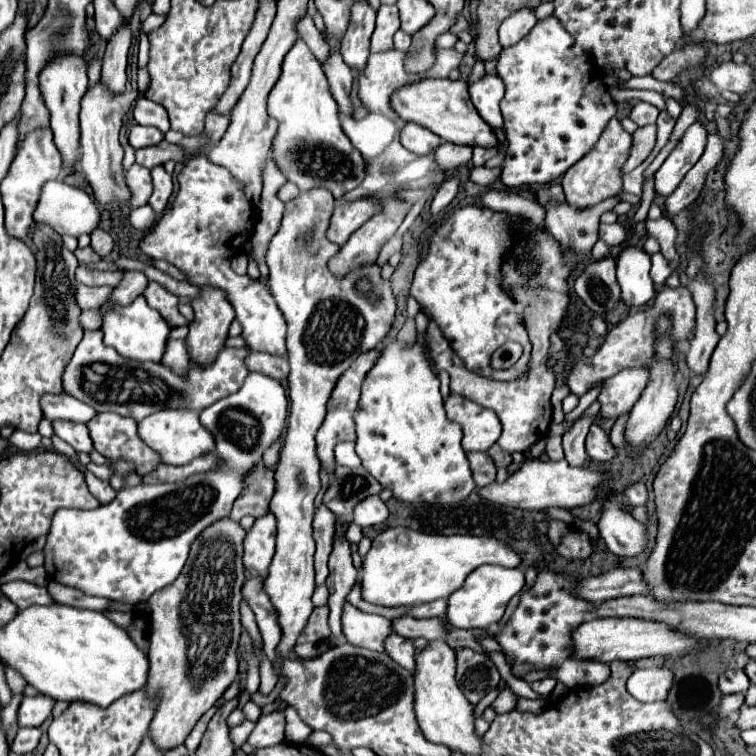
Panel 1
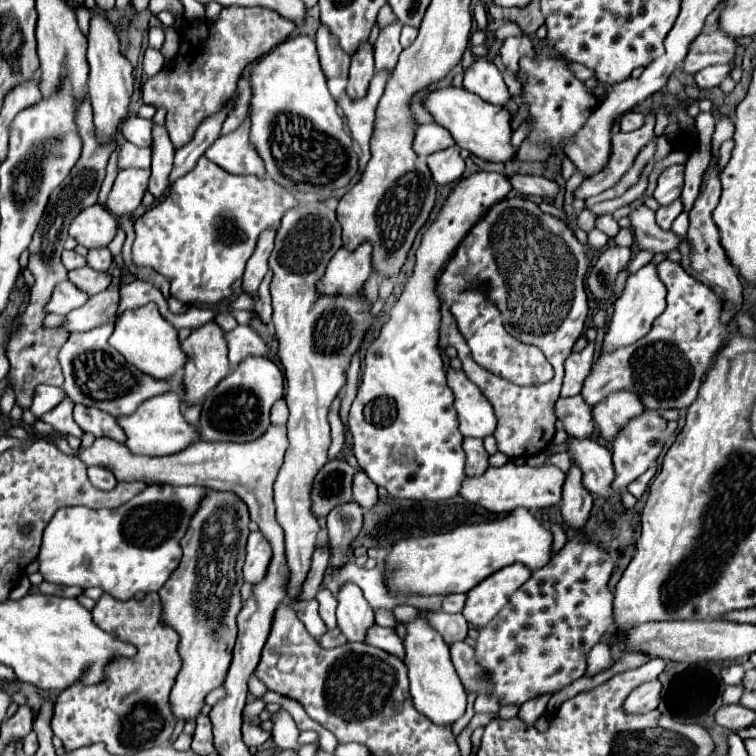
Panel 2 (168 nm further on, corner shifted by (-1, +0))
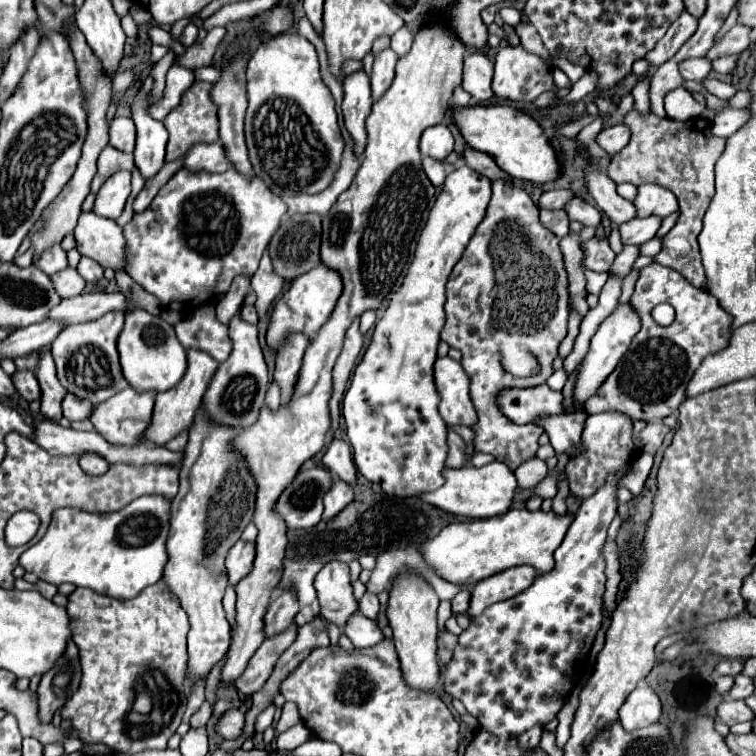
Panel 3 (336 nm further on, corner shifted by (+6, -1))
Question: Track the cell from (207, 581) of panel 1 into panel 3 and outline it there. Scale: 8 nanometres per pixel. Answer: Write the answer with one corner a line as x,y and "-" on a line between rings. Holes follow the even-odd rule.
197,413
185,447
185,459
179,475
179,493
173,499
171,529
167,539
169,561
165,565
163,581
185,609
191,629
187,635
189,661
185,685
193,687
203,681
209,671
225,657
229,649
229,623
221,605
227,587
225,559
229,549
239,541
243,529
253,519
255,483
249,469
239,455
231,451
231,439
239,431
225,431
223,427
209,427

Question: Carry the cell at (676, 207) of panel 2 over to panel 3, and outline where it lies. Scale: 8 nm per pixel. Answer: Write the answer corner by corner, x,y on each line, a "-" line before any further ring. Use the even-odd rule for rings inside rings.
643,217
643,219
633,219
629,223
621,223
619,225
619,233
621,233
621,241
629,243
629,245
643,245
645,241
649,241
651,237
655,237
655,233
661,227
661,217

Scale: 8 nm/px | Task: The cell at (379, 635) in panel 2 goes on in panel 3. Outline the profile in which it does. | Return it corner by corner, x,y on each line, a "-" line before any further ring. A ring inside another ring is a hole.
361,613
353,615
353,619
349,619
343,633
351,639
351,643
355,647
375,647
377,643
381,643
385,639
379,625
375,621
365,619

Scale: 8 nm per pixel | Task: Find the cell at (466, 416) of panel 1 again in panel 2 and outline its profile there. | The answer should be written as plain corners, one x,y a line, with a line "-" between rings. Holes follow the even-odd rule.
448,370
448,386
454,392
454,408
458,414
458,430
462,436
484,438
494,434
496,416
480,388
468,380
462,370

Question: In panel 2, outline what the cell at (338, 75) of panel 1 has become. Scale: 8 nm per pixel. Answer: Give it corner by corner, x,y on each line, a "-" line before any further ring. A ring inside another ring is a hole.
320,24
316,30
316,46
320,54
320,64
322,70
328,78
348,78
348,68
350,68
350,54
340,50
340,44
336,38
330,34
328,26

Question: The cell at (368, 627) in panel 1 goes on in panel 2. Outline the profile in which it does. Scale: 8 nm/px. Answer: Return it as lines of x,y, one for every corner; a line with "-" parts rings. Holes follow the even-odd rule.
344,584
338,592
338,628
350,642
362,642
366,630
374,624
374,610
368,606
356,584

